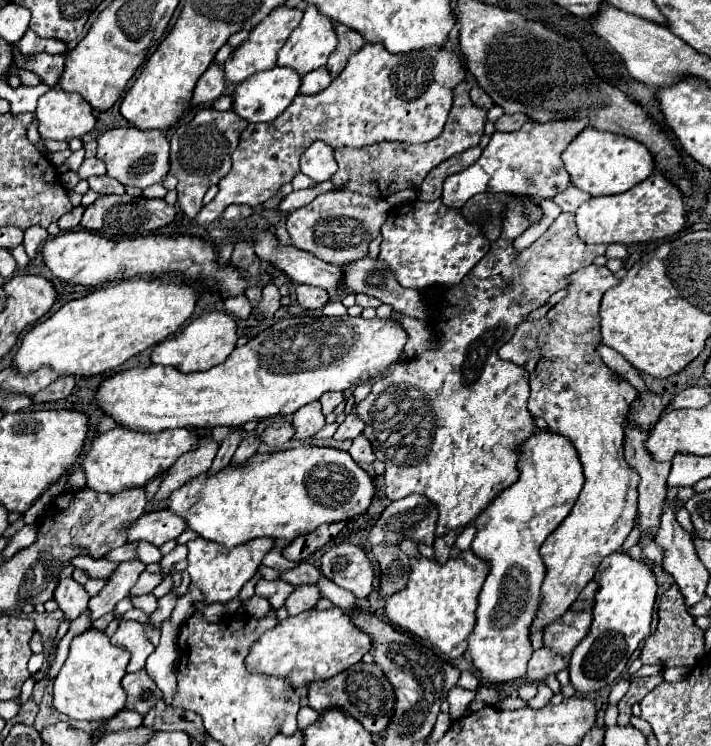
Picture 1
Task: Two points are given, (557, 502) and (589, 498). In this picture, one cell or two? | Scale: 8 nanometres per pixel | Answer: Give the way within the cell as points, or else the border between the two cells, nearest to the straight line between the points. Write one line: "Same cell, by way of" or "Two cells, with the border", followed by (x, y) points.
Two cells, with the border (541, 554), (540, 548), (545, 544), (546, 538), (570, 514), (584, 487), (584, 468), (582, 468), (582, 462), (580, 462), (577, 450), (573, 446)

